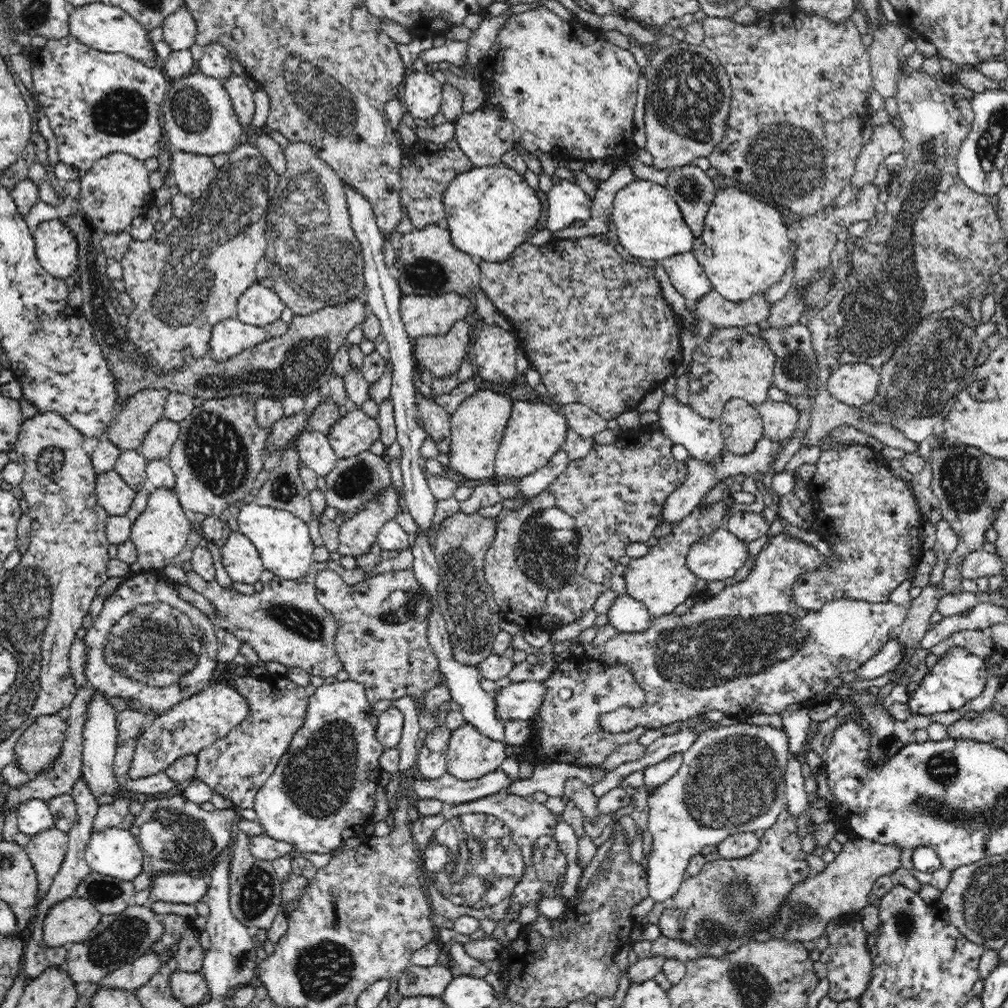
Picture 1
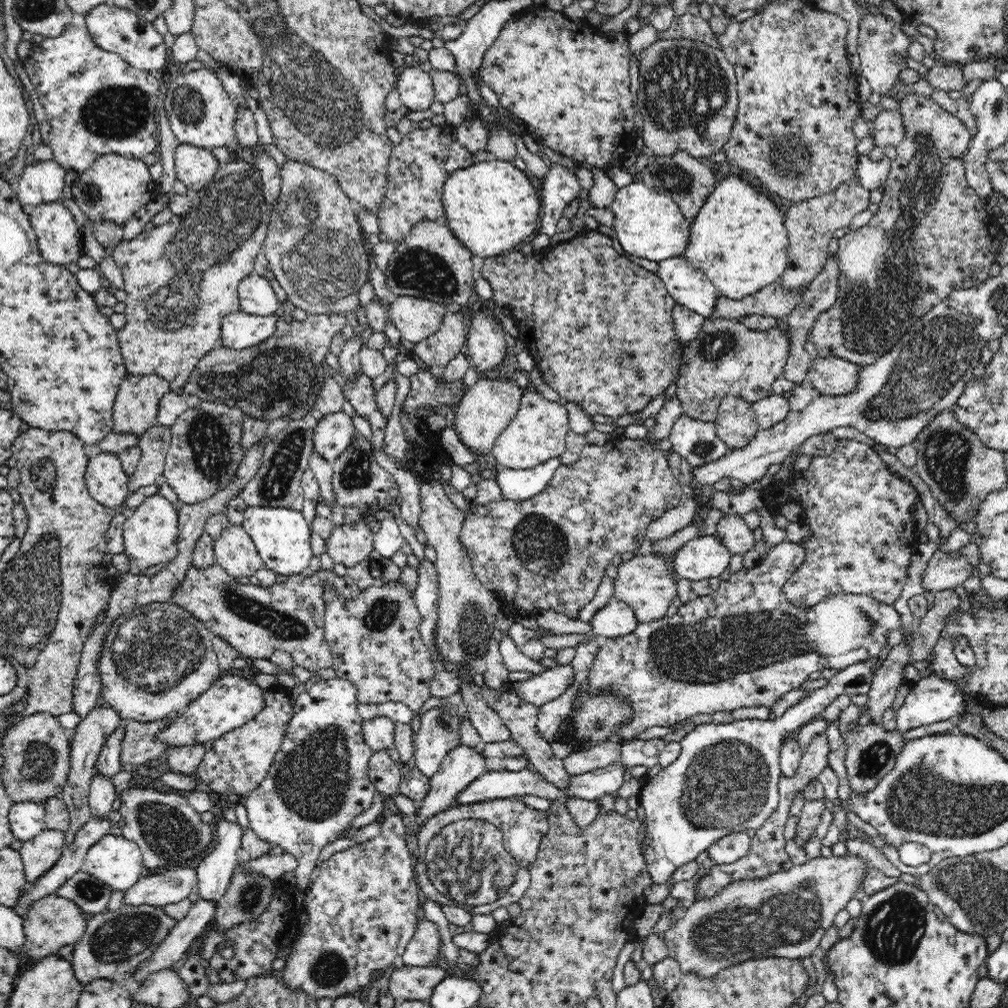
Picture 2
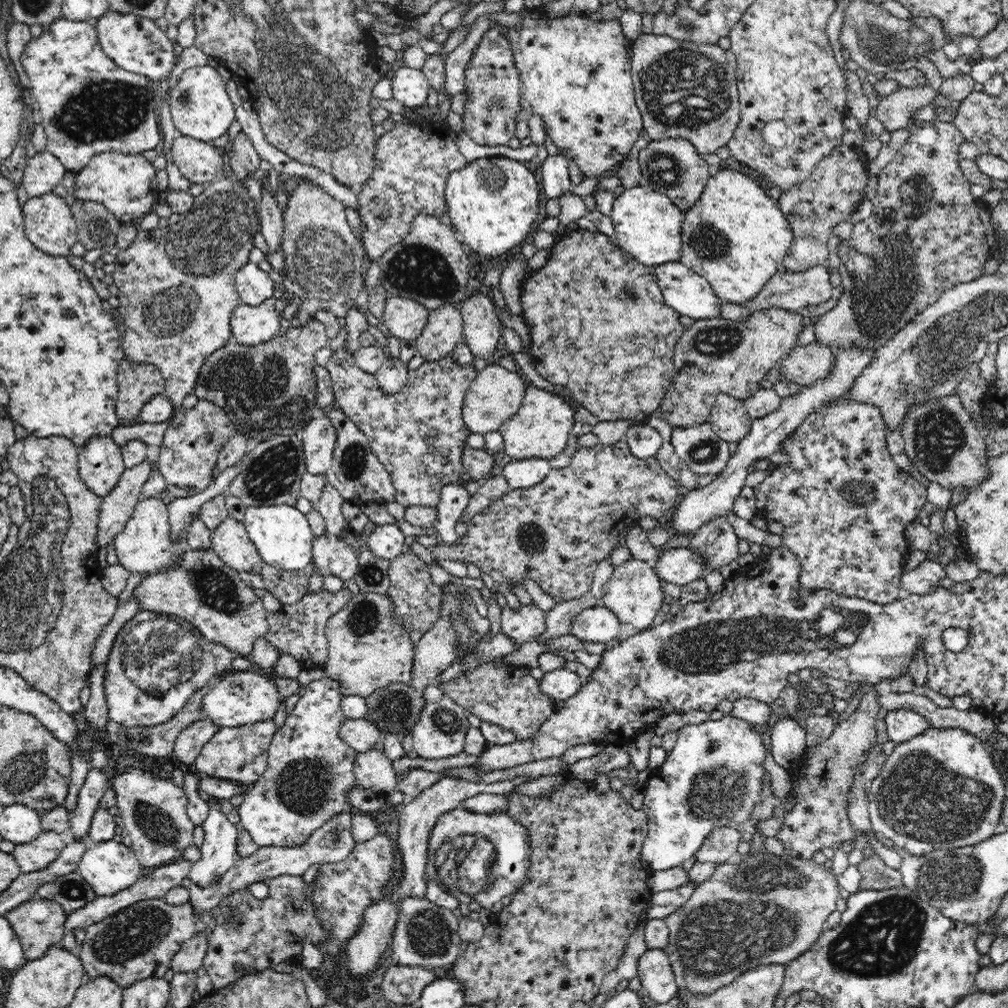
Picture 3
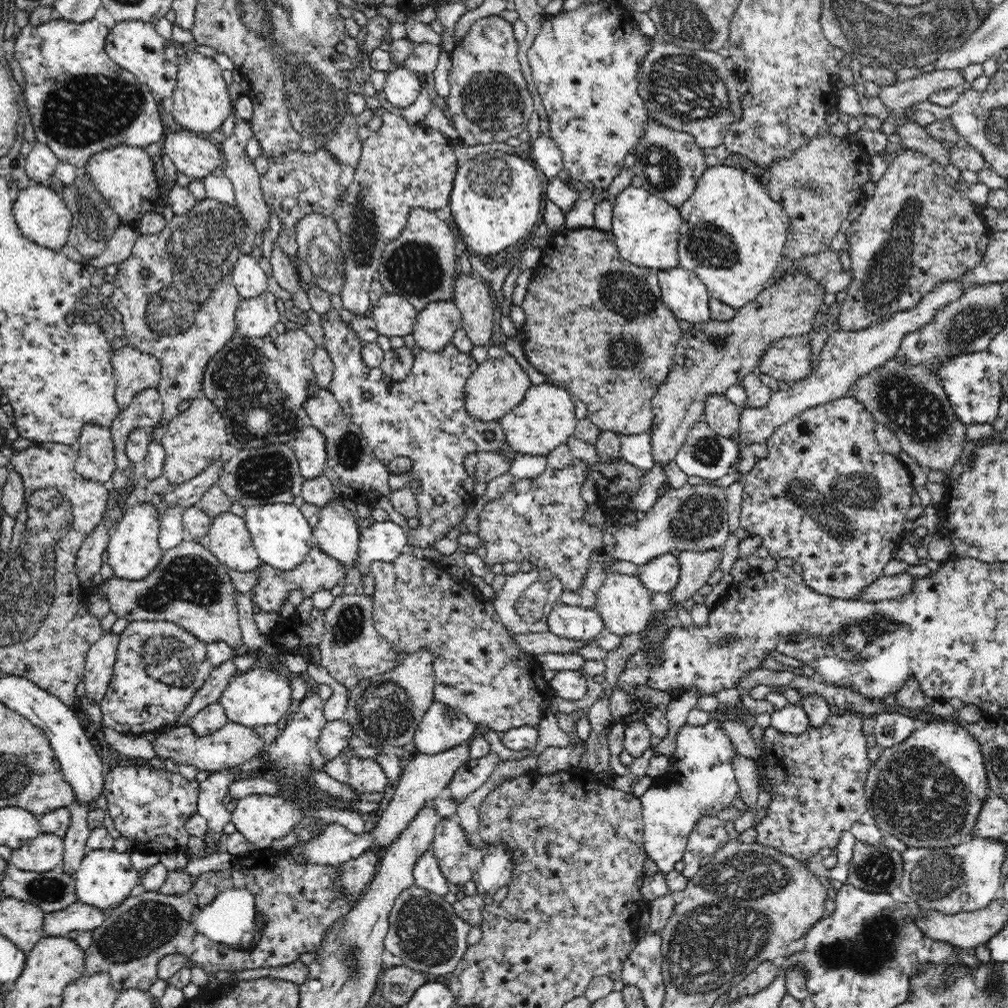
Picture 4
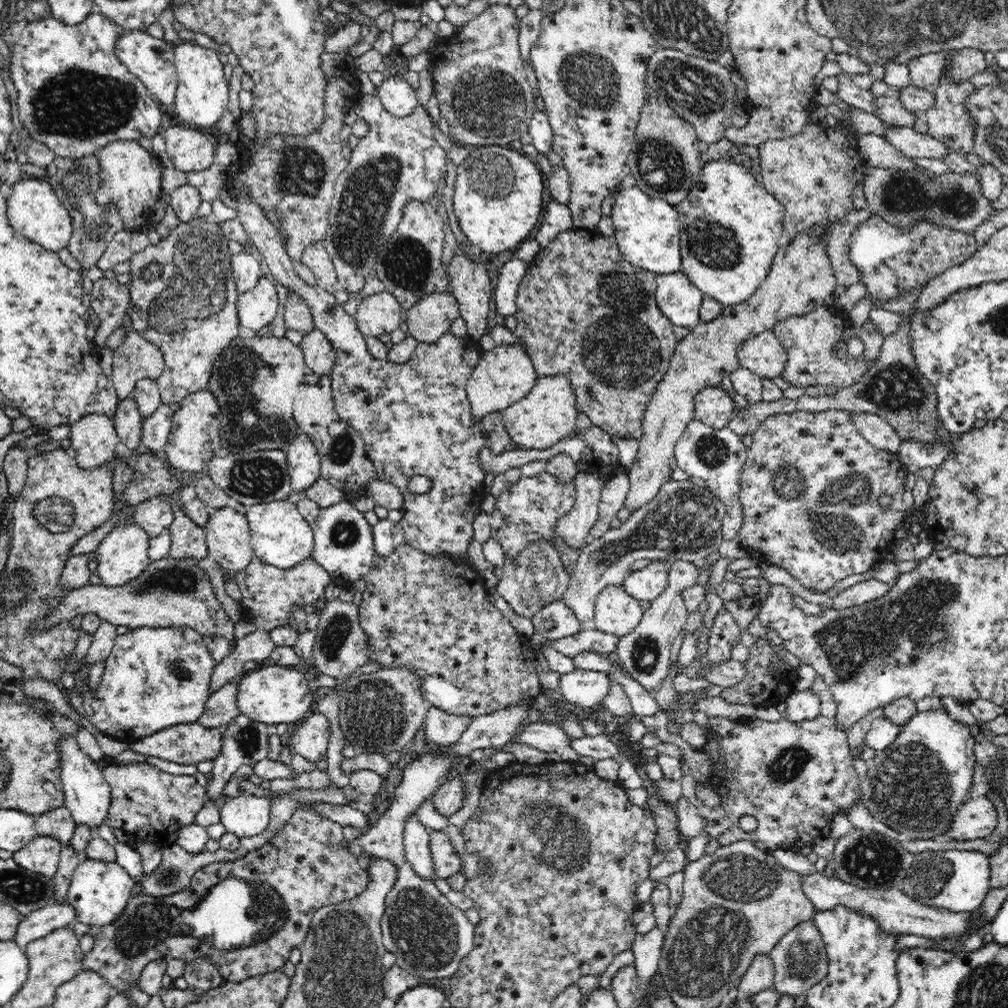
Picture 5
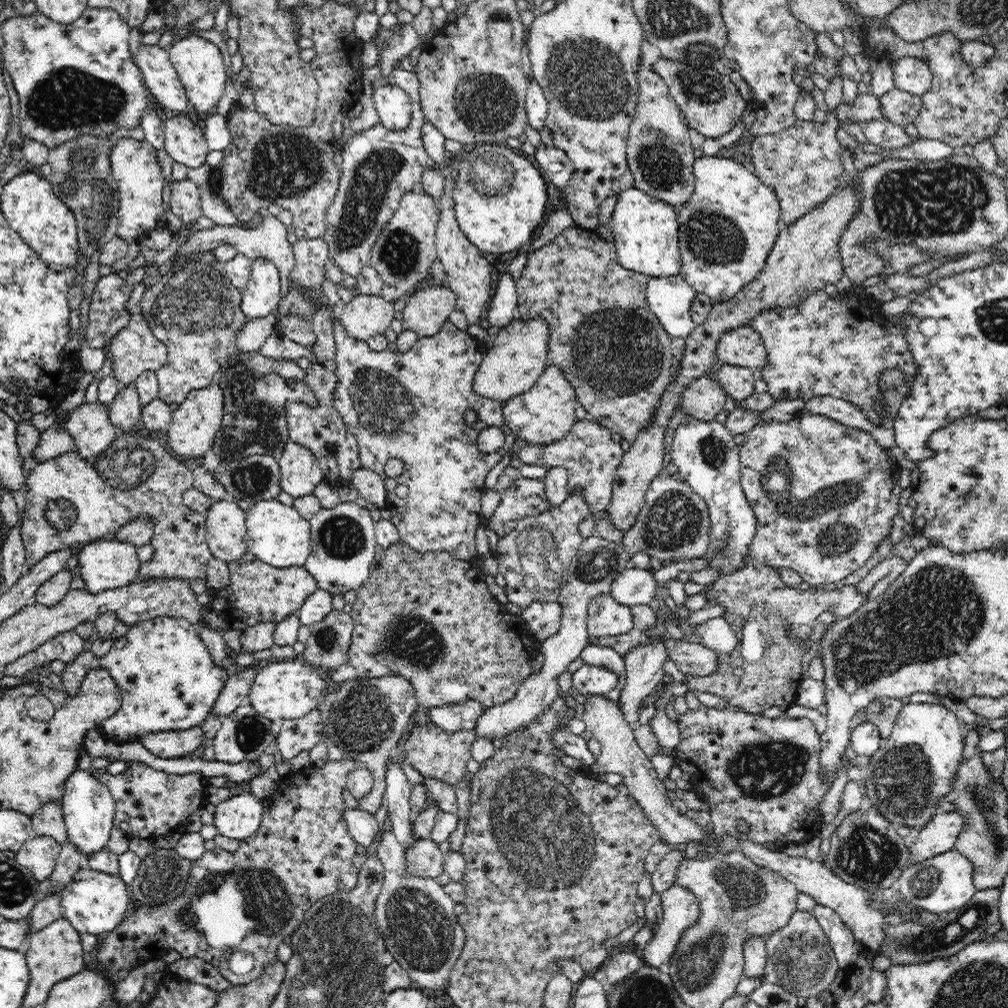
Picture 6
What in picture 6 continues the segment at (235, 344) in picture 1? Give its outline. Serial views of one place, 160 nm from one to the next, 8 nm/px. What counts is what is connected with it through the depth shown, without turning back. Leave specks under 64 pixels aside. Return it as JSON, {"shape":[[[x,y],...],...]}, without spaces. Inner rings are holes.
{"shape":[[[259,258],[252,263],[250,280],[243,288],[240,308],[247,320],[264,318],[281,302],[281,274],[268,259]]]}

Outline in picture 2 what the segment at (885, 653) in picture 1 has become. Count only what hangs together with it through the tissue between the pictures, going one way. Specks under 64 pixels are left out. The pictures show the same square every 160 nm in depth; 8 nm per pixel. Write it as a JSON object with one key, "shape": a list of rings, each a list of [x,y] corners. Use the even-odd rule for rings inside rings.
{"shape":[[[879,656],[852,664],[829,680],[824,688],[814,689],[795,706],[791,706],[780,718],[772,720],[746,719],[737,720],[728,724],[701,724],[696,725],[692,732],[686,734],[681,741],[681,753],[678,758],[663,768],[652,779],[646,779],[645,785],[639,794],[639,806],[646,813],[645,829],[648,847],[644,855],[647,869],[652,882],[666,884],[673,878],[673,874],[687,862],[695,860],[696,856],[708,850],[712,844],[723,836],[758,830],[776,810],[779,803],[778,781],[781,779],[779,756],[781,746],[795,728],[803,727],[820,713],[827,710],[831,702],[840,694],[866,694],[871,689]]]}

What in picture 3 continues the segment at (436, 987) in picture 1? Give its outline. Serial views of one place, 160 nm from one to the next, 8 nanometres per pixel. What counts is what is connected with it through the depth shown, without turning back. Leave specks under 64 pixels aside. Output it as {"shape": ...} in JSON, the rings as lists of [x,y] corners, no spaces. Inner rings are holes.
{"shape":[[[390,966],[384,974],[382,993],[389,1002],[411,1005],[421,998],[424,988],[436,981],[434,972],[424,967]]]}

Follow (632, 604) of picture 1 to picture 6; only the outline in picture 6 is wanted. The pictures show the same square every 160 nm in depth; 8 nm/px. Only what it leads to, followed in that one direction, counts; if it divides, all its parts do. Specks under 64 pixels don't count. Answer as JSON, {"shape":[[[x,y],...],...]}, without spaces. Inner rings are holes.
{"shape":[[[535,602],[521,610],[527,631],[538,641],[554,636],[561,627],[562,607],[556,602]]]}

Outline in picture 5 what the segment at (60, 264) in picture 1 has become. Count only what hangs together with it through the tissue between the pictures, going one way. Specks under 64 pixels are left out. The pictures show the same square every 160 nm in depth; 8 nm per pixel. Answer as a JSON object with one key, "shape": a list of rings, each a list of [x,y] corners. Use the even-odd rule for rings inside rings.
{"shape":[[[30,176],[13,184],[11,188],[12,192],[7,197],[7,219],[10,226],[46,250],[58,252],[60,248],[66,248],[73,233],[72,217],[50,183]]]}

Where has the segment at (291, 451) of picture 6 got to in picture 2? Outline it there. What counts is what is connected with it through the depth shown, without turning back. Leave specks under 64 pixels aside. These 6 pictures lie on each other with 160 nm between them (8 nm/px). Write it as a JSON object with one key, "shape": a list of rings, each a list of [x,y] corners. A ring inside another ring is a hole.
{"shape":[[[340,411],[314,423],[314,449],[328,461],[336,461],[358,438],[358,419]]]}

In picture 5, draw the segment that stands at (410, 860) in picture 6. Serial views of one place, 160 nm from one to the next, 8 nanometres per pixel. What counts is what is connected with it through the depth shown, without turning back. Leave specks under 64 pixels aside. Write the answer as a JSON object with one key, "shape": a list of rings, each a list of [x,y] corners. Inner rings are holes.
{"shape":[[[430,830],[430,852],[434,861],[435,872],[439,878],[447,879],[450,876],[463,872],[464,857],[450,842],[450,837],[441,830]]]}

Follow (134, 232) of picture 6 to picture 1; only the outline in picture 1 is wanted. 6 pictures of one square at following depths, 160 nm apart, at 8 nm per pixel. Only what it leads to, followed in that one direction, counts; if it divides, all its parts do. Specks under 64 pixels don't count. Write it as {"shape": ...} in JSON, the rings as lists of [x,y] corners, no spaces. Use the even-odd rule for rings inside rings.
{"shape":[[[116,152],[98,159],[92,168],[81,174],[79,210],[88,221],[102,233],[121,233],[131,226],[132,221],[148,213],[152,206],[153,190],[150,187],[150,172],[143,160],[124,152]]]}

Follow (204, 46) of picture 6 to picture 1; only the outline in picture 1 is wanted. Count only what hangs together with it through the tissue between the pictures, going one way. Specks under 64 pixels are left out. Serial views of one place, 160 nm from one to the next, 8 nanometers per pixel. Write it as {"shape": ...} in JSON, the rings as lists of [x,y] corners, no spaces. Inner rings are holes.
{"shape":[[[194,73],[182,80],[172,80],[161,104],[163,127],[173,150],[213,157],[228,154],[244,138],[232,101],[220,79]]]}

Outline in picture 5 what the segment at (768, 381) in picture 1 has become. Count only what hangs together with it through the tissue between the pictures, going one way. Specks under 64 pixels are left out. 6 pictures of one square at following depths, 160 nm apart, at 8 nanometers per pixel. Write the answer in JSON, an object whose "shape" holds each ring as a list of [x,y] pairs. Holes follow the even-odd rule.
{"shape":[[[818,229],[804,232],[800,236],[793,238],[792,242],[782,245],[772,263],[769,275],[762,283],[762,286],[744,302],[734,306],[723,308],[718,318],[711,321],[700,321],[689,335],[686,335],[677,344],[674,354],[671,356],[671,366],[666,371],[658,386],[652,392],[650,402],[647,404],[643,418],[644,432],[639,439],[640,452],[630,468],[627,476],[630,479],[630,492],[626,496],[624,507],[628,510],[636,511],[653,500],[660,494],[662,485],[671,479],[670,458],[674,454],[678,440],[681,440],[682,434],[686,432],[690,421],[695,419],[695,396],[703,389],[708,387],[720,387],[722,380],[734,374],[737,368],[742,367],[737,357],[737,350],[745,340],[766,331],[772,331],[776,324],[790,317],[797,317],[808,314],[816,307],[825,304],[827,296],[832,295],[836,288],[836,279],[832,275],[832,265],[826,256],[826,246],[822,245],[820,240],[821,232]]]}

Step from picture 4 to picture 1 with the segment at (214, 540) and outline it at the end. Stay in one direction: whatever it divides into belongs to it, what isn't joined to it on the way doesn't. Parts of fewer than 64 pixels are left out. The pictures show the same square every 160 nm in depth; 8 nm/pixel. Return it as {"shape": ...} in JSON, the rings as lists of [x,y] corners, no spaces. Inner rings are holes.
{"shape":[[[232,531],[220,551],[233,582],[254,585],[265,571],[257,548],[240,531]]]}

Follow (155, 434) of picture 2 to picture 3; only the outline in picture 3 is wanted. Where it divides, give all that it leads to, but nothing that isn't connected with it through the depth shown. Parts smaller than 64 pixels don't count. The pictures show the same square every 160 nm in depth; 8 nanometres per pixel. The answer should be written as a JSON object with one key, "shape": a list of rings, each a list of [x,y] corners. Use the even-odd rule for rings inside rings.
{"shape":[[[147,457],[140,465],[126,469],[114,490],[102,499],[97,532],[97,544],[100,548],[110,544],[122,532],[134,508],[142,499],[144,484],[152,476],[154,466],[157,466],[154,460]]]}

